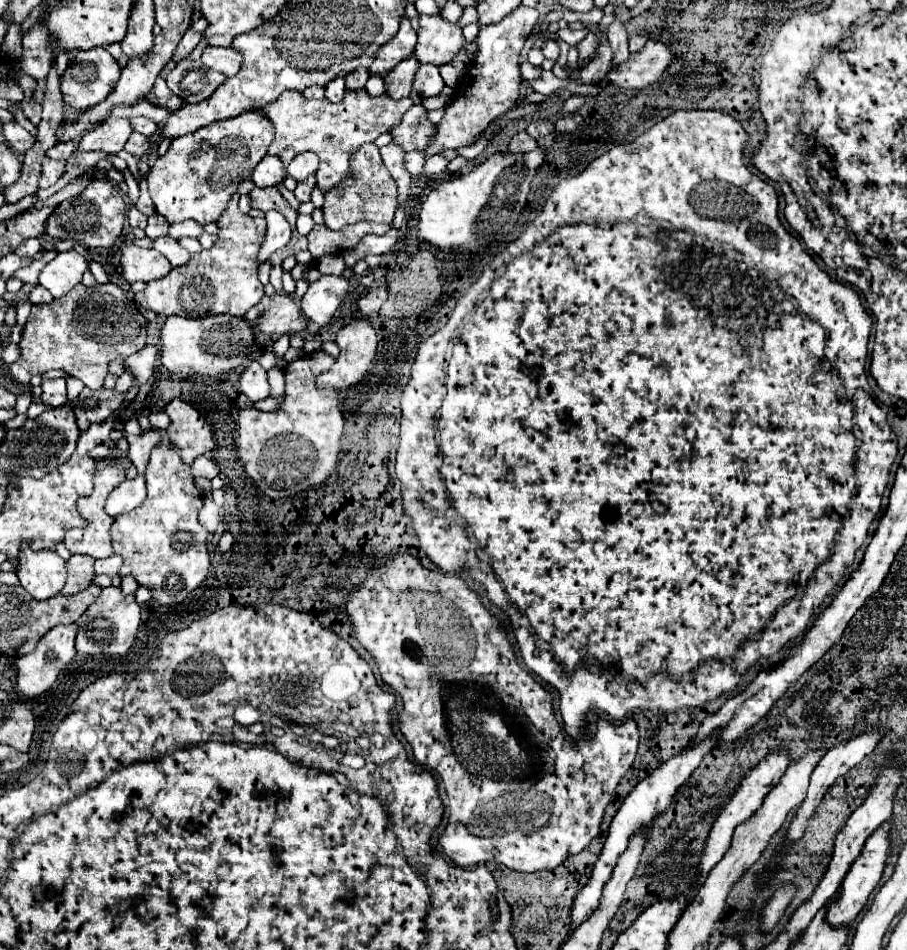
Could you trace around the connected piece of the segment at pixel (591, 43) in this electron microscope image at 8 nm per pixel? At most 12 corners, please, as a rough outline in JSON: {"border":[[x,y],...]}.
{"border":[[588,33],[578,43],[580,61],[596,49],[596,33]]}

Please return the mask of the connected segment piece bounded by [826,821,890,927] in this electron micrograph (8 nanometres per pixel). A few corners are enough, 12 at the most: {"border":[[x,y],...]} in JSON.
{"border":[[890,821],[866,841],[826,913],[850,925],[878,885],[888,857]]}

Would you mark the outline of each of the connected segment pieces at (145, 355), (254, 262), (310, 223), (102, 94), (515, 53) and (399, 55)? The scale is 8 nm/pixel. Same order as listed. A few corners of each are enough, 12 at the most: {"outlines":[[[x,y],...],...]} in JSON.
{"outlines":[[[146,345],[126,359],[138,383],[146,383],[158,361],[158,347]],[[234,193],[212,249],[148,283],[162,317],[244,315],[262,301],[266,221]],[[299,214],[296,229],[306,236],[315,223],[311,215]],[[104,47],[76,51],[62,75],[78,111],[114,89],[120,67]],[[538,9],[480,27],[478,55],[426,147],[474,141],[520,97]],[[404,17],[400,31],[378,49],[370,75],[386,77],[416,47]]]}

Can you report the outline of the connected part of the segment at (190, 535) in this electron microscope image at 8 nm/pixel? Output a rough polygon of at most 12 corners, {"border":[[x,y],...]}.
{"border":[[164,439],[148,497],[116,517],[132,575],[186,627],[210,571],[202,495]]}

